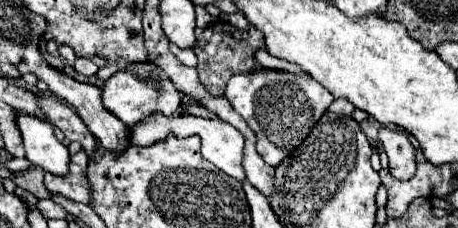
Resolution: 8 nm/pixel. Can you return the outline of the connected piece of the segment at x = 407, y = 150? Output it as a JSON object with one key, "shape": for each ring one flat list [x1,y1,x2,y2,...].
{"shape":[[381,129,381,145,389,157,389,171,397,179,411,179,415,171,415,151,409,143,407,133,393,133,389,129]]}

